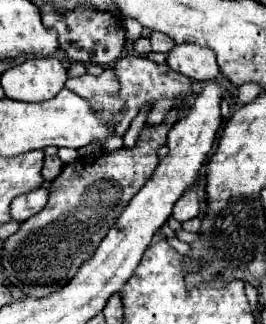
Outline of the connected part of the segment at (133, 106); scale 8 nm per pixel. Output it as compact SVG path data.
M130 55L130 57L122 57L114 63L114 71L118 75L120 81L120 97L126 99L128 109L124 109L122 121L116 125L116 133L122 137L130 125L130 121L138 115L140 107L144 103L154 103L156 99L162 97L172 97L172 99L184 99L192 95L192 81L176 71L172 71L168 65L156 65L146 57L138 57L138 55Z

